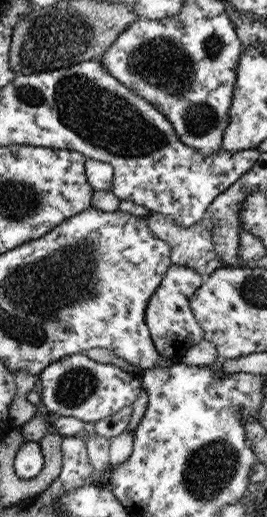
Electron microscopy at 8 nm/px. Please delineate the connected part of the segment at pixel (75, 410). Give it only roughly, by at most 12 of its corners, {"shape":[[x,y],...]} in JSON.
{"shape":[[85,353],[41,378],[52,415],[96,422],[133,405],[139,376]]}

